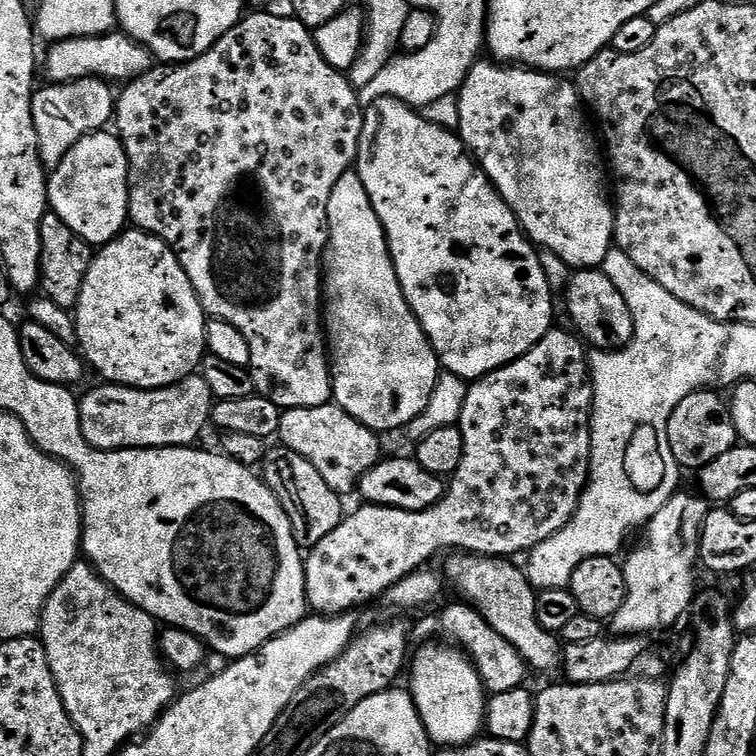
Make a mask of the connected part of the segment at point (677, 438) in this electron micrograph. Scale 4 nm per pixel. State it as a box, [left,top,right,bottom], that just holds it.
[668,390,738,470]

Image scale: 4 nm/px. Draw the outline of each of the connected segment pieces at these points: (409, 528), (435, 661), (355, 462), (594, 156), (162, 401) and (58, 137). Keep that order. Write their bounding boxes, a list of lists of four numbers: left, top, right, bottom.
[[304,330,592,616],[406,642,486,746],[278,402,382,498],[458,59,616,269],[79,374,214,452],[32,76,114,169]]

